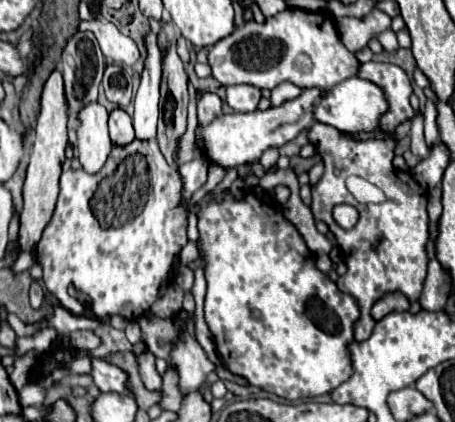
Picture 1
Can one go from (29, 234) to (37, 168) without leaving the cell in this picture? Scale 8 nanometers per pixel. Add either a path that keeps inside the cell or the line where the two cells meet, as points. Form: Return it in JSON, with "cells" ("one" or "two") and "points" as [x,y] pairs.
{"cells":"one","points":[[37,201]]}

